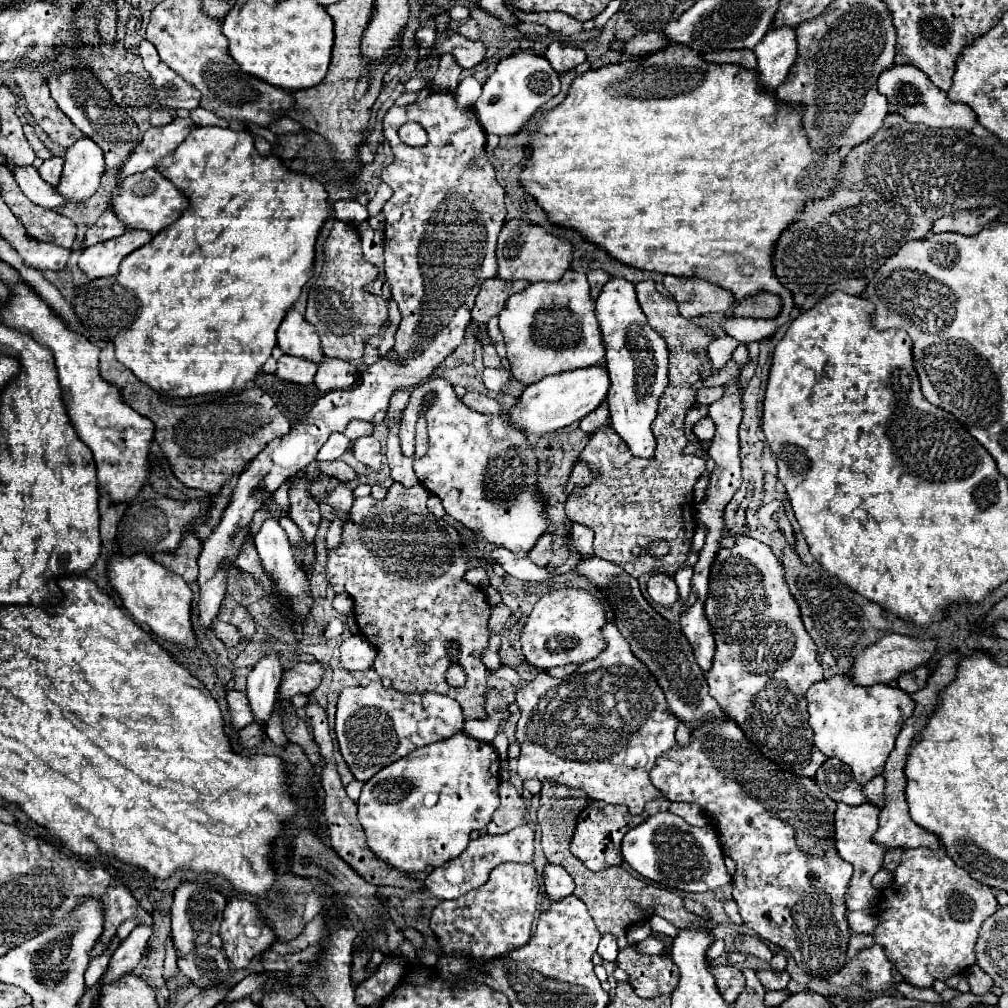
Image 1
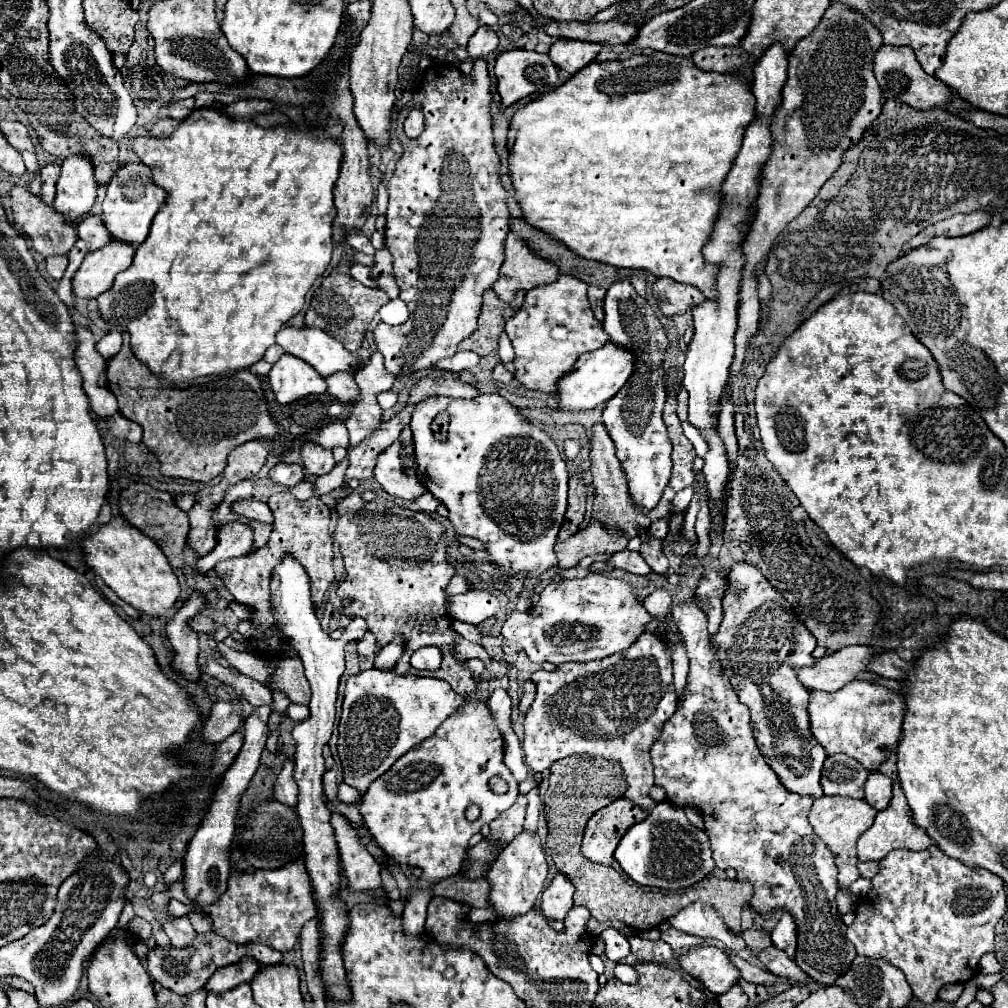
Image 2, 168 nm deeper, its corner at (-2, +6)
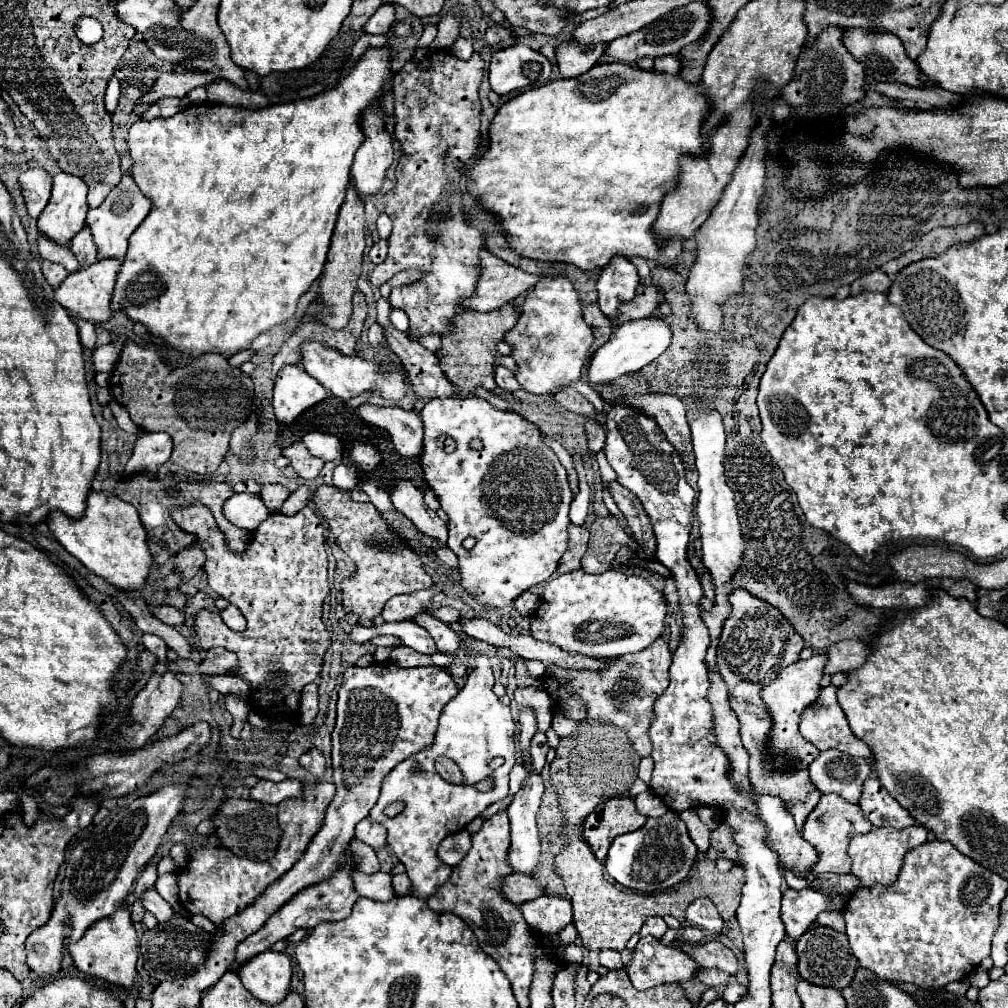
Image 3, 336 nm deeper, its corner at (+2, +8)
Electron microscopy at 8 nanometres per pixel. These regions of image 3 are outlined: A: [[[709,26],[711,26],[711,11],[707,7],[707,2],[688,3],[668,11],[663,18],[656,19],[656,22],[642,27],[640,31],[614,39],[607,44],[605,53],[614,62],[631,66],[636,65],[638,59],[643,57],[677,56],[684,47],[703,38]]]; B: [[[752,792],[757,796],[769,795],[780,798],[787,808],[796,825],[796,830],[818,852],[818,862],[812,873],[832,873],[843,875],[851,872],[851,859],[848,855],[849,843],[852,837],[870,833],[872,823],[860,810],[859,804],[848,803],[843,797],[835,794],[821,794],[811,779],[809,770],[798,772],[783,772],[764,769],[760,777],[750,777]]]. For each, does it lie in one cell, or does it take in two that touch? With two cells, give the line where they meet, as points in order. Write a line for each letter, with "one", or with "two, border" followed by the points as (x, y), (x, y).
A: one
B: two, border (821, 794), (819, 801), (804, 820), (801, 833)

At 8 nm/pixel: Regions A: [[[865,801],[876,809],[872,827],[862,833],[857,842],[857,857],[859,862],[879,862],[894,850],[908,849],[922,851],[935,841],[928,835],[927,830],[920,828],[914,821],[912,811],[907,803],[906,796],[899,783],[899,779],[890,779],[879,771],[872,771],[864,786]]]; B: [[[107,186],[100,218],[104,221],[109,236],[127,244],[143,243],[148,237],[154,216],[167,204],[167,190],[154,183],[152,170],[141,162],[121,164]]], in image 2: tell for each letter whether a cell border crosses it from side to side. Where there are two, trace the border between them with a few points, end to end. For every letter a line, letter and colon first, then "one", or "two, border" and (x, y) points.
A: two, border (893, 781), (891, 798), (887, 806), (876, 812)
B: one

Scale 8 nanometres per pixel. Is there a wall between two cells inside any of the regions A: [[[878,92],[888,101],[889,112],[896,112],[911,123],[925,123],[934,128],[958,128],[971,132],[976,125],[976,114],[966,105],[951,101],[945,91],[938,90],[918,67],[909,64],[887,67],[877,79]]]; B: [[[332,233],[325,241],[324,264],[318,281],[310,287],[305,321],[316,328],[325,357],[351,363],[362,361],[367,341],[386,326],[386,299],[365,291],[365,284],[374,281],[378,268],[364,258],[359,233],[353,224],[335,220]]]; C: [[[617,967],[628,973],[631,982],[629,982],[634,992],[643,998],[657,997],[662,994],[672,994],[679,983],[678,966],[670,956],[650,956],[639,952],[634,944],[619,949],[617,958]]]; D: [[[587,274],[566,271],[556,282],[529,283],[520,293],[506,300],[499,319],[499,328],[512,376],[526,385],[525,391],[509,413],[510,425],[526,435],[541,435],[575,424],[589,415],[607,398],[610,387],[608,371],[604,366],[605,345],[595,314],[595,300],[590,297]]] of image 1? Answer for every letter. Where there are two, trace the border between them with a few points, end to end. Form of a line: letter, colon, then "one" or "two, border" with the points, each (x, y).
A: one
B: one
C: one
D: two, border (603, 364), (590, 364), (555, 374), (547, 374), (526, 386)

